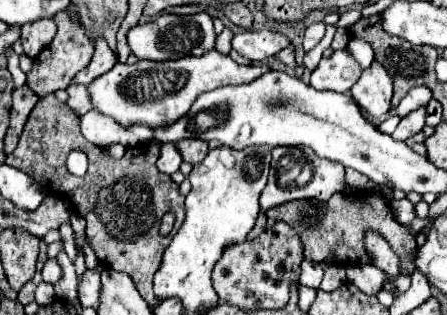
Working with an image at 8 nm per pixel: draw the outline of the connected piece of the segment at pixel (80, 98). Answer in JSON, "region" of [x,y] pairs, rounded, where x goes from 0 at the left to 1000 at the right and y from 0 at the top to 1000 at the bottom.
{"region":[[[154,270],[150,276],[150,295],[154,295],[154,314],[150,314],[150,333],[172,359],[172,365],[190,365],[195,352],[204,352],[204,302],[195,289],[195,276],[163,276]]]}

